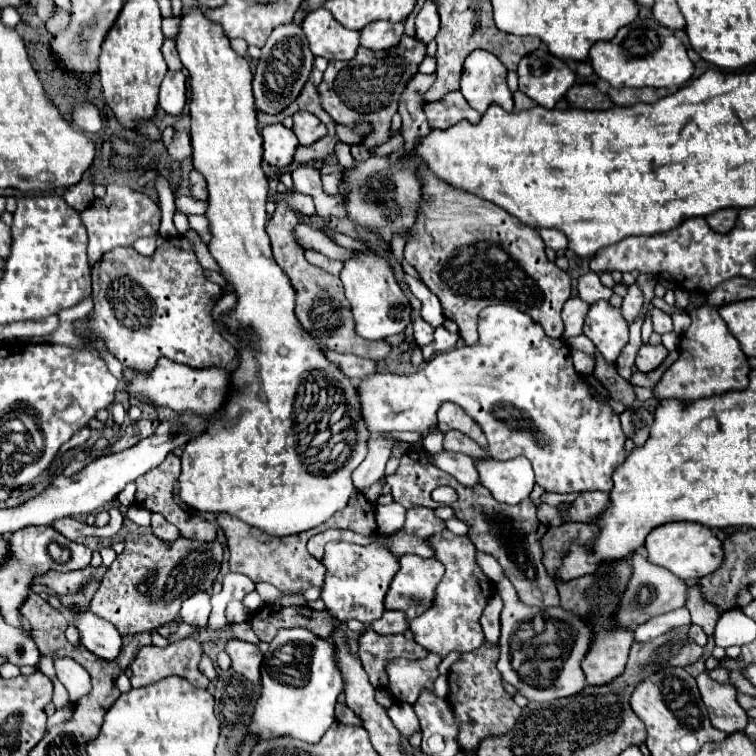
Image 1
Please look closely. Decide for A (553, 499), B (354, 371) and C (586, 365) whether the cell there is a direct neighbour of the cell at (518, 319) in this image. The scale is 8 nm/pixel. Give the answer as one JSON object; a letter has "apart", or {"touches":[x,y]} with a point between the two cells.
{"A":{"touches":[562,493]},"B":{"touches":[366,375]},"C":{"touches":[574,365]}}

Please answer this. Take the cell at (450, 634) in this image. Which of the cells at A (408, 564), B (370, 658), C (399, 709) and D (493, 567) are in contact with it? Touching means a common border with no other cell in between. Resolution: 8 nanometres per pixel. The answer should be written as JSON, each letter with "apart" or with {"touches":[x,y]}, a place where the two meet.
{"A":{"touches":[436,588]},"B":{"touches":[421,646]},"C":"apart","D":{"touches":[482,571]}}

